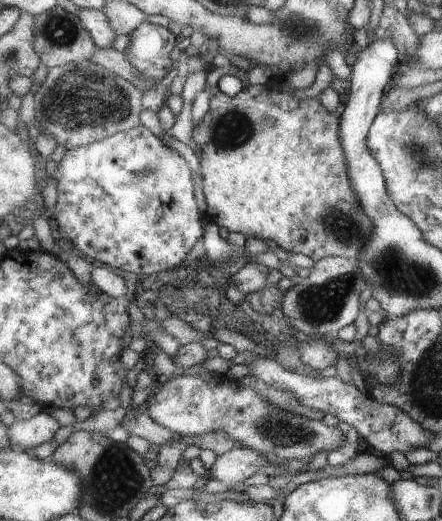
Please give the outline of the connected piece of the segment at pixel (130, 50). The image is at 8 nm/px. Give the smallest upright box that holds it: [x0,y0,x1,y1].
[124,23,178,78]

